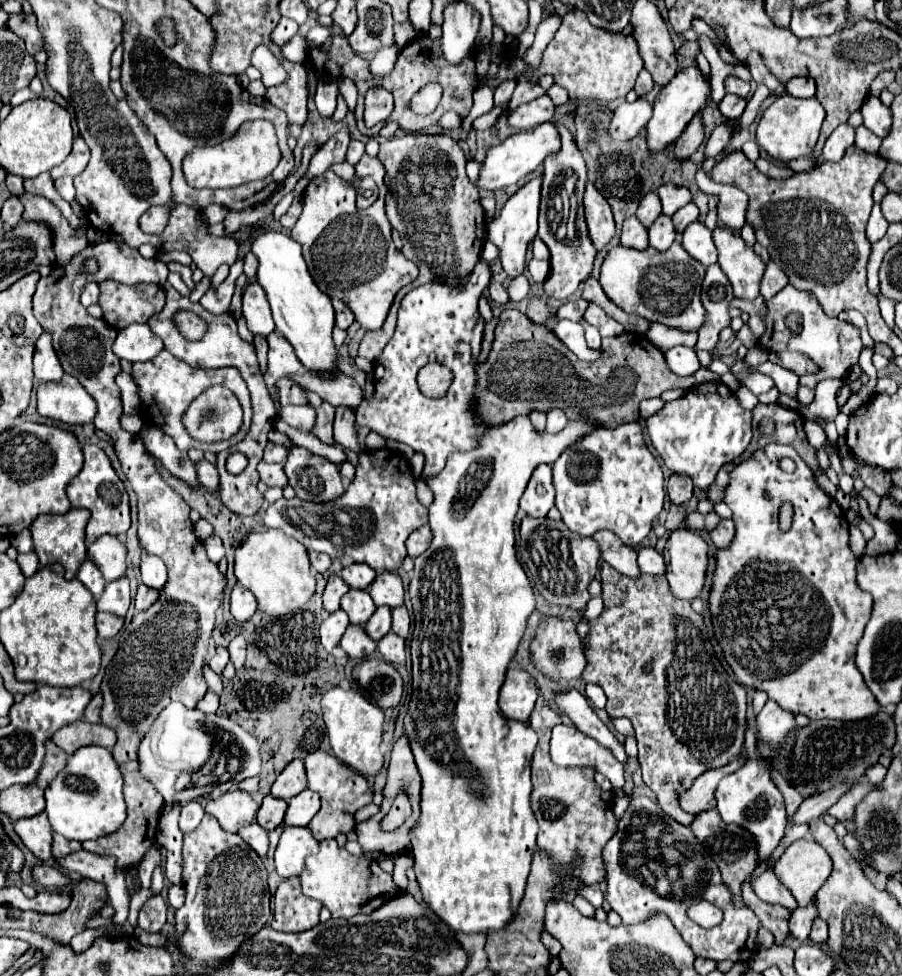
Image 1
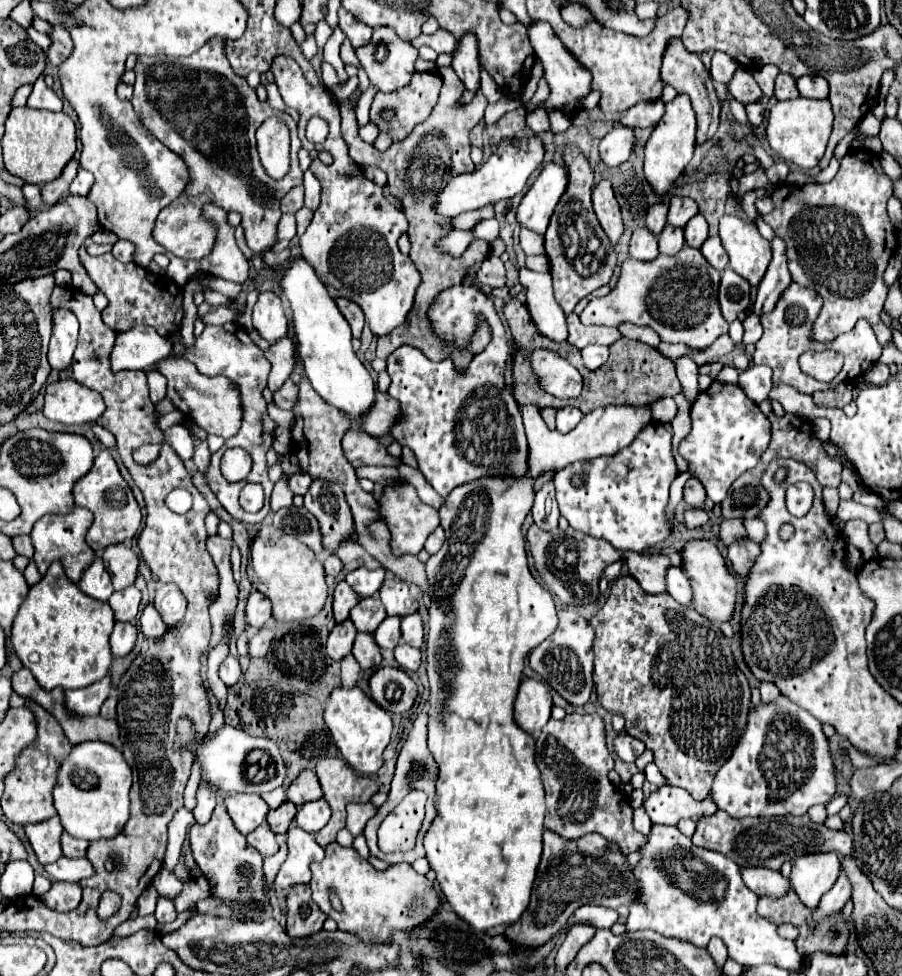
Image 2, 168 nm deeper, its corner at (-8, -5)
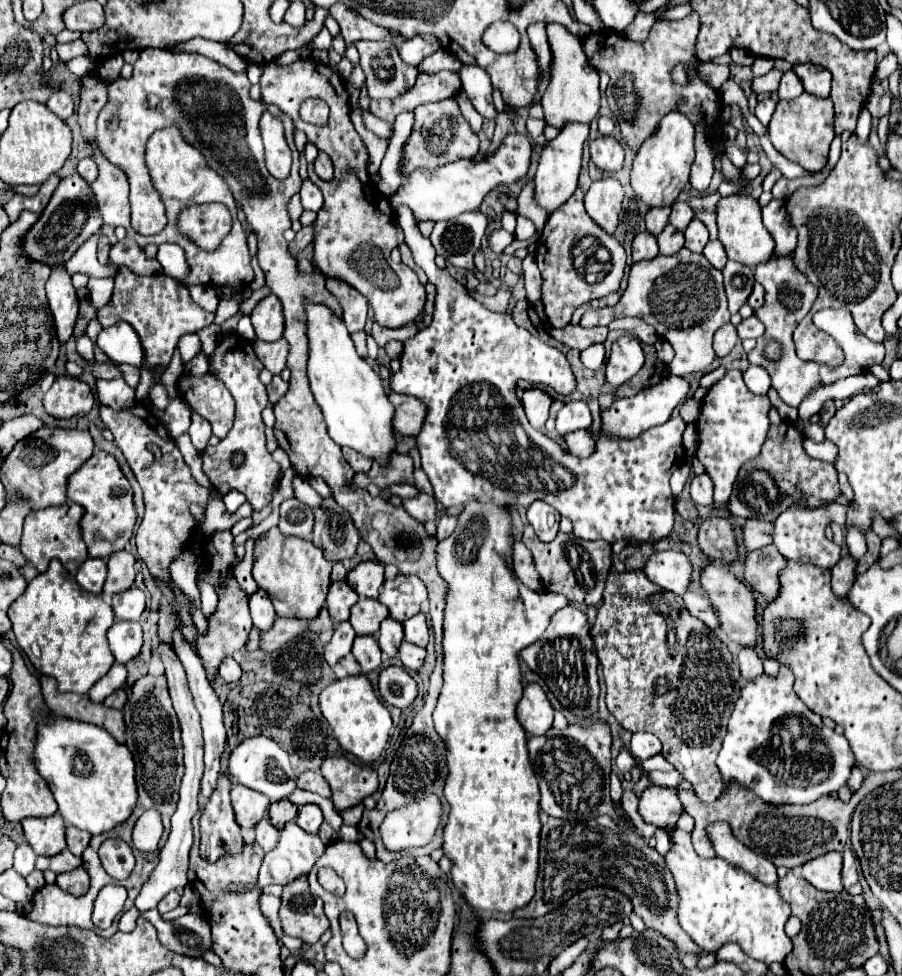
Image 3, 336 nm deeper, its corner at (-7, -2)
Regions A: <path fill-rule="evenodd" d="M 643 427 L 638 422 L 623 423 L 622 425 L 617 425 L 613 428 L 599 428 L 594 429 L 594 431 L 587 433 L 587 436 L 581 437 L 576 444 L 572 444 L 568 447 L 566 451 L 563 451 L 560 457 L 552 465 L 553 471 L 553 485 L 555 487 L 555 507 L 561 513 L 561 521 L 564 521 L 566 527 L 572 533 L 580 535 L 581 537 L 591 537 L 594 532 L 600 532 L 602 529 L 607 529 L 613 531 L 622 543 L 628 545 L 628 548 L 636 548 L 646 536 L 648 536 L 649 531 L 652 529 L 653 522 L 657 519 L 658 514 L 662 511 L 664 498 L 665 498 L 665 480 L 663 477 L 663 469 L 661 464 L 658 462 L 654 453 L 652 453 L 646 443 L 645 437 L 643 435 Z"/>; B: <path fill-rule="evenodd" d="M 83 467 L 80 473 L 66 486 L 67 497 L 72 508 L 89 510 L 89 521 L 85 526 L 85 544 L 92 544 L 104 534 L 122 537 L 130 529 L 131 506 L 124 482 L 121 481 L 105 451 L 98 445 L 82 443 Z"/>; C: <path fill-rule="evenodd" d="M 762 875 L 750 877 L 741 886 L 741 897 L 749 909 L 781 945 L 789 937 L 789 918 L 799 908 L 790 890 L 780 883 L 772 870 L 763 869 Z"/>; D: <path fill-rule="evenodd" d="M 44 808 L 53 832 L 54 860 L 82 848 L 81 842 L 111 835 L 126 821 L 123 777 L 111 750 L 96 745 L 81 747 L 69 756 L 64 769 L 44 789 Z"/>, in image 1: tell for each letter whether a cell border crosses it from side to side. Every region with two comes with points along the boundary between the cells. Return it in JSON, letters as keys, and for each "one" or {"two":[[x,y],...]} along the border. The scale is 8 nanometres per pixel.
{"A":"one","B":"one","C":{"two":[[753,877],[751,880],[753,892],[761,900],[780,904],[790,914]]},"D":{"two":[[53,834],[61,834],[66,838],[75,839],[80,842]]}}

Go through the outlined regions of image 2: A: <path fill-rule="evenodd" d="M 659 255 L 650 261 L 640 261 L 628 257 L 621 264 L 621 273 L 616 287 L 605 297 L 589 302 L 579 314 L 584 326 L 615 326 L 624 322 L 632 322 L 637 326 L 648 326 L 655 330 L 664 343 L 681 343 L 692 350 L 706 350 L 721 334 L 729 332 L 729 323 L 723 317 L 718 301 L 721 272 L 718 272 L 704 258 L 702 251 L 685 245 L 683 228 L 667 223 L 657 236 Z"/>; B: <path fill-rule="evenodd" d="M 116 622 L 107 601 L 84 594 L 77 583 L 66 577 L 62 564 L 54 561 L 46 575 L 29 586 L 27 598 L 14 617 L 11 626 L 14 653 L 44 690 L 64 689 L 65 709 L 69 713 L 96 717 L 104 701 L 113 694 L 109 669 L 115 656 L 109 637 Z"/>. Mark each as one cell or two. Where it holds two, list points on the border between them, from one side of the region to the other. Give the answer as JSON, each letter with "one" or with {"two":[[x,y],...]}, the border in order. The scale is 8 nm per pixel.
{"A":{"two":[[684,244],[676,254],[659,254]]},"B":{"two":[[108,675],[90,685],[65,691]]}}

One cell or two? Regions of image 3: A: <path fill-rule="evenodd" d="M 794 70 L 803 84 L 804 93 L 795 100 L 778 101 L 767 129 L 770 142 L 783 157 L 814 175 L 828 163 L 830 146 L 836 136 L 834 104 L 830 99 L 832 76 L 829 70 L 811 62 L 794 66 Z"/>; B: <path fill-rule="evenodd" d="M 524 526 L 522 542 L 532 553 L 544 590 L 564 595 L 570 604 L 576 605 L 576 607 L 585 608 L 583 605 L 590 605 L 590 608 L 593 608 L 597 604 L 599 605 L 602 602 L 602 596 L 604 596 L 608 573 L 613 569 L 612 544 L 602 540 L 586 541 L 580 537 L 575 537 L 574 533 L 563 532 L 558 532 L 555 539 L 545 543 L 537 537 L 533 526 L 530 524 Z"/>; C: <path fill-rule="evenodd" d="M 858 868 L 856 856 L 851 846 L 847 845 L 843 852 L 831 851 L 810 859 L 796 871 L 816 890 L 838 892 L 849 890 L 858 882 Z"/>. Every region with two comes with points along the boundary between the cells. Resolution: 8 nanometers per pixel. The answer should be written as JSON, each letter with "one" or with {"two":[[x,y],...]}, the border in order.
{"A":{"two":[[804,92],[817,96],[829,98]]},"B":"one","C":{"two":[[842,852],[840,878],[844,889]]}}

